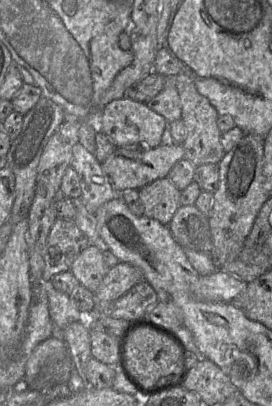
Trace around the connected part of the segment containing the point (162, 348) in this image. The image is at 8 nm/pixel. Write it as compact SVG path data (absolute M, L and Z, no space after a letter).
M139 327L127 338L124 349L125 363L130 373L145 387L154 387L175 381L182 368L181 347L153 327Z

